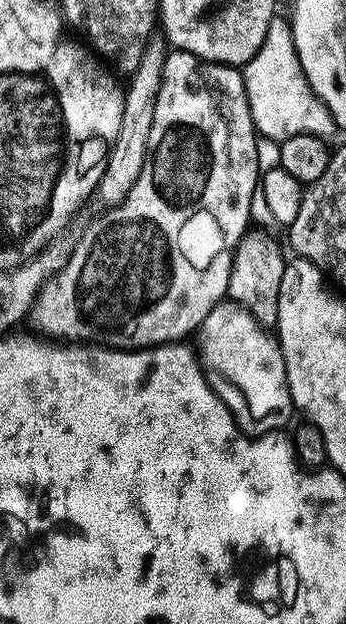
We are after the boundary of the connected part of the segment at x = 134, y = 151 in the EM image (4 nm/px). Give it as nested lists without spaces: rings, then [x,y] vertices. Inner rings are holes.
[[[161,33],[150,35],[144,48],[144,56],[140,56],[140,64],[129,75],[130,86],[125,87],[124,116],[120,116],[120,132],[116,132],[116,140],[110,146],[110,154],[106,158],[106,167],[98,181],[96,198],[103,202],[103,207],[117,206],[125,200],[132,184],[140,176],[140,172],[148,164],[148,135],[152,133],[152,115],[156,112],[156,96],[162,87],[164,76],[164,60],[168,53],[168,43]]]

